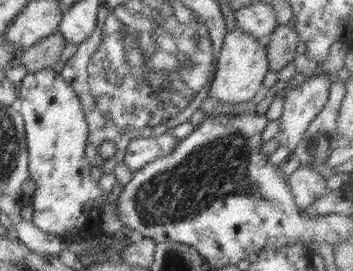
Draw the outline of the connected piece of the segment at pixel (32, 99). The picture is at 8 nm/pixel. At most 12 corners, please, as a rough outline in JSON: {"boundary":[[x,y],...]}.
{"boundary":[[54,68],[18,91],[31,221],[79,237],[108,197],[91,178],[89,126]]}

